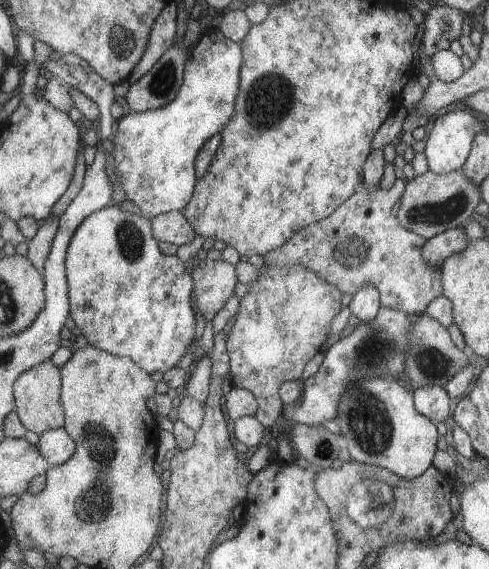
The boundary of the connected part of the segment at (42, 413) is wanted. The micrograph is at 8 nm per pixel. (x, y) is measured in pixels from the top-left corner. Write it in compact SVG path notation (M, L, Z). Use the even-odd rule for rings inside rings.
M50 360L41 362L22 373L12 388L12 396L15 404L13 411L25 431L39 436L43 432L64 426L64 412L59 400L60 370L51 365Z

